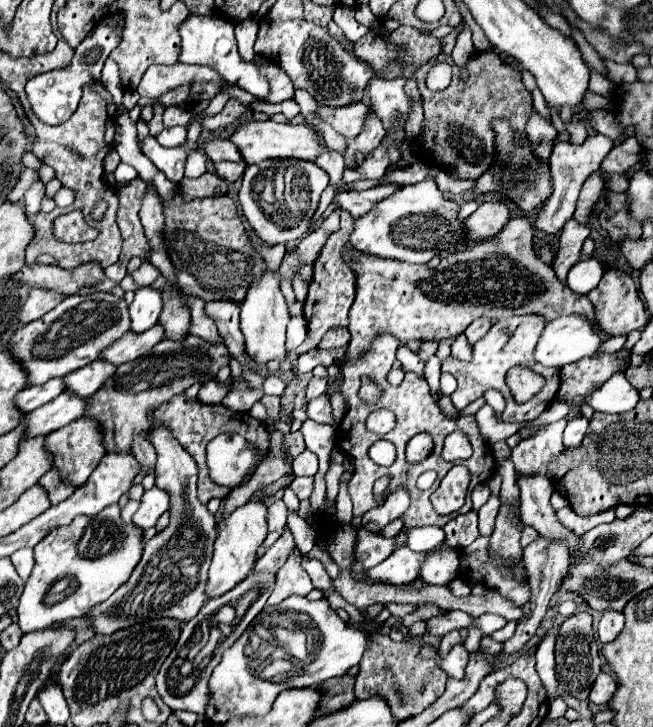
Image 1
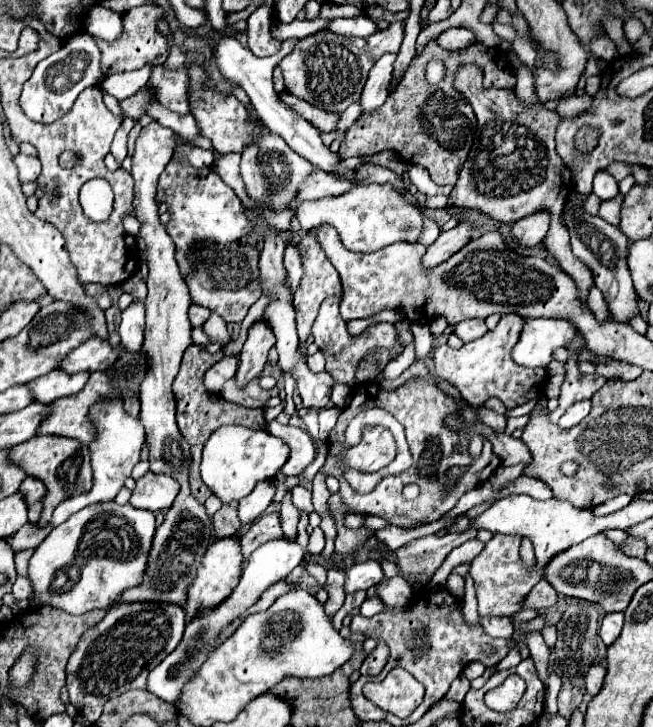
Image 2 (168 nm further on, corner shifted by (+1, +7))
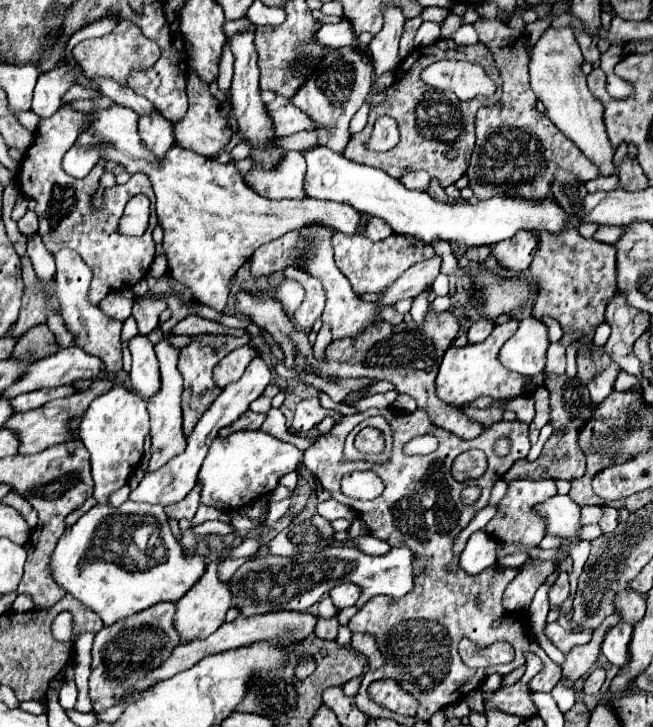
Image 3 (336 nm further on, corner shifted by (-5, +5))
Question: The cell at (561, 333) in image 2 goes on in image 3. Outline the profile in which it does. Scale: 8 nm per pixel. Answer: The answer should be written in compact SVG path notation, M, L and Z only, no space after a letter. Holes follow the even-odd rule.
M527 317L519 323L515 335L501 347L499 361L519 375L535 375L545 369L547 347L549 337L545 325L535 317Z

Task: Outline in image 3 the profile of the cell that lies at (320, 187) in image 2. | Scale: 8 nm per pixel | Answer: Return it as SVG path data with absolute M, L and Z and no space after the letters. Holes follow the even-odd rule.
M285 151L279 167L273 171L261 169L257 165L243 177L243 181L267 199L303 199L303 175L305 159L299 151Z

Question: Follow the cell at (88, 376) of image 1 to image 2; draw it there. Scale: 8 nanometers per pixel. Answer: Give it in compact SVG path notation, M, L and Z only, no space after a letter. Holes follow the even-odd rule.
M53 369L53 373L47 373L43 377L37 377L35 381L29 383L33 389L35 401L41 403L53 403L59 397L75 395L83 389L87 383L89 373L61 373L61 369Z

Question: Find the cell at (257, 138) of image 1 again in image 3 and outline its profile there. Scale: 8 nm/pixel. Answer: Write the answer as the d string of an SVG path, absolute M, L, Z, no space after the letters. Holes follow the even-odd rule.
M189 73L187 95L189 95L189 111L185 113L183 119L173 123L175 125L175 145L195 151L199 155L211 157L217 151L221 151L231 139L231 129L227 123L229 105L215 101L215 97L209 93L209 85L203 83L195 73Z

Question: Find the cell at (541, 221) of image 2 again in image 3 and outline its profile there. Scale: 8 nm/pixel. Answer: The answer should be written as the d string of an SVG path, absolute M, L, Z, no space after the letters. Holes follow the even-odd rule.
M519 231L513 239L507 239L503 243L497 243L495 247L491 247L491 253L503 269L521 273L529 267L533 255L537 251L537 245L539 245L539 241L535 239L535 235L531 235L527 231Z

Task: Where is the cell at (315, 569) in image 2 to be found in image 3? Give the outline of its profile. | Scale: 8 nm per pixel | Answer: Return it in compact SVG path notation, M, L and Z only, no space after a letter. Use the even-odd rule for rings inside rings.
M283 529L271 543L269 543L269 553L275 553L275 555L297 555L299 549L297 545L293 545L289 541L289 529Z

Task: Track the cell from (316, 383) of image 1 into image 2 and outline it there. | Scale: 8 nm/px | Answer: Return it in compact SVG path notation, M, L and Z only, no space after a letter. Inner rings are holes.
M317 351L315 355L309 355L309 357L307 357L307 365L309 365L309 369L311 369L313 373L325 371L325 357L323 357L323 353Z

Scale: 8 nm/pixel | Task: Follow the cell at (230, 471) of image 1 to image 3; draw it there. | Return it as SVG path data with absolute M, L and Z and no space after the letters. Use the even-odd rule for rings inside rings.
M261 429L237 431L229 437L217 437L213 439L209 453L199 469L197 483L201 485L201 505L215 509L219 509L219 505L229 509L243 509L253 499L269 495L285 473L295 471L301 457L303 453L295 445L283 443Z

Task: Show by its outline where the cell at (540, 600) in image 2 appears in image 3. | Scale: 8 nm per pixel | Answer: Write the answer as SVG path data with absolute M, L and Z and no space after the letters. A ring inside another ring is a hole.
M561 571L555 583L556 584L551 587L548 596L550 605L553 607L558 607L569 596L570 593L569 575Z

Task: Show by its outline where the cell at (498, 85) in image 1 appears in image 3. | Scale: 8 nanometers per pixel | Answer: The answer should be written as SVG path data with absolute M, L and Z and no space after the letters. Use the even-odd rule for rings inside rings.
M437 39L435 43L431 43L427 47L415 47L395 69L395 83L387 89L385 101L379 105L371 105L367 127L361 133L351 137L351 141L343 153L347 159L361 163L361 165L377 167L377 169L385 171L387 175L391 175L393 179L401 179L409 171L423 169L431 177L437 177L443 189L453 185L461 175L465 175L467 159L471 157L471 151L475 145L475 113L477 113L477 109L486 106L486 99L475 97L471 101L461 101L451 91L439 91L435 87L425 85L419 77L421 71L429 63L435 63L441 59L465 59L465 61L479 63L485 69L485 73L491 75L493 81L497 81L495 97L499 97L499 87L501 87L502 81L499 79L499 71L495 67L493 55L489 53L489 49L483 43L459 47L459 45L453 45L451 39ZM379 115L393 117L399 123L399 131L401 131L401 141L391 151L385 151L385 153L375 153L375 151L365 149L365 143L373 131L373 121ZM449 149L457 149L459 155L455 161L445 159L445 153Z

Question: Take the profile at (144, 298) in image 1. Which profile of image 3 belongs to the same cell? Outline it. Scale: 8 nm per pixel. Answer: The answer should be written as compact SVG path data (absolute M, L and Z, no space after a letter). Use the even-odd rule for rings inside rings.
M137 335L135 339L129 341L129 351L133 355L131 367L133 389L143 399L149 399L159 391L159 363L155 359L153 343L145 335Z

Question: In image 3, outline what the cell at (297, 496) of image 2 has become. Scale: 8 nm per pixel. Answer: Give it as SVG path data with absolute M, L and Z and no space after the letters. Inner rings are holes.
M329 499L325 503L319 503L319 515L325 517L327 521L333 521L333 519L339 519L339 517L343 517L347 521L353 521L355 519L355 511L351 507L347 507L347 505L337 503L335 499Z

